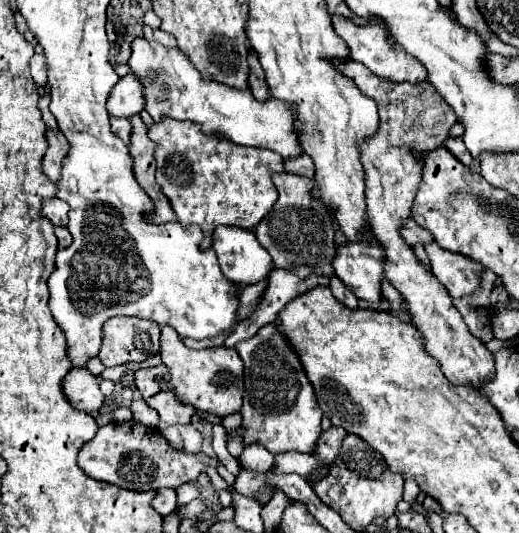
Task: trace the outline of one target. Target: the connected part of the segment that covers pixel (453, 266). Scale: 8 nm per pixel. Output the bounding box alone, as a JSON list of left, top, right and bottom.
[425,242,483,300]

